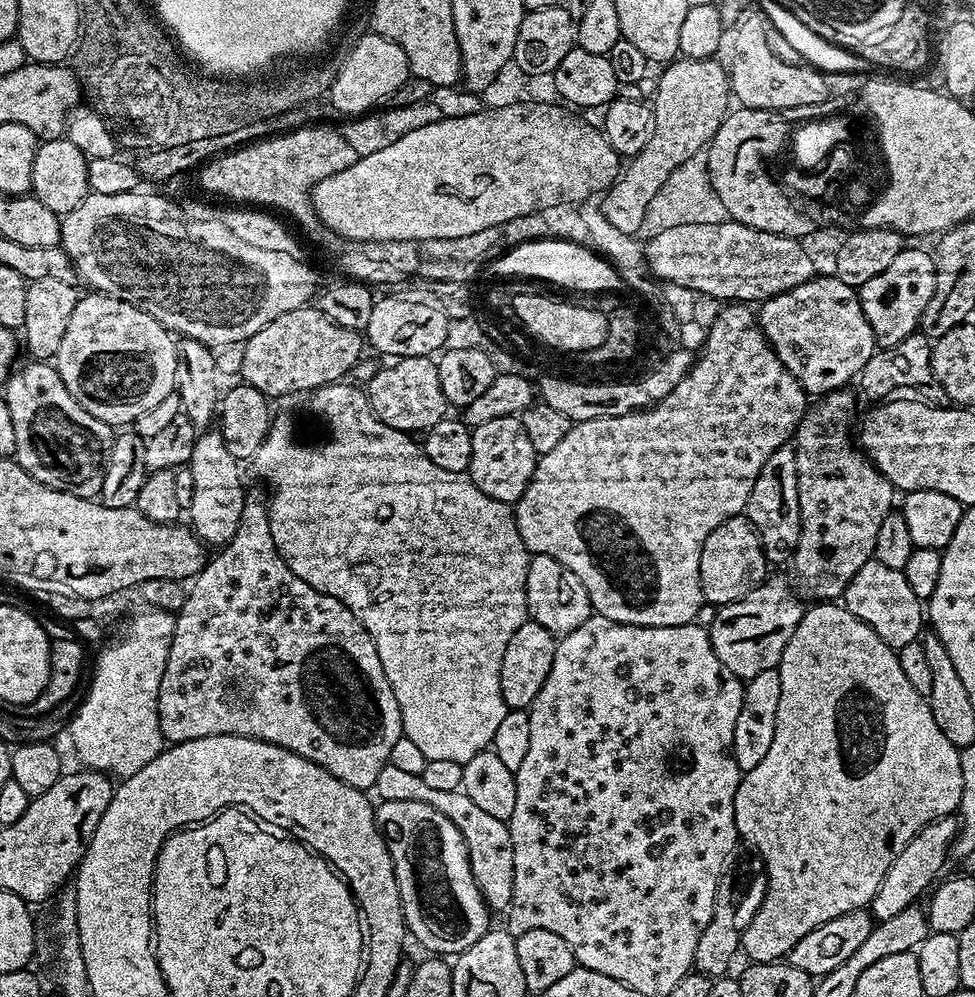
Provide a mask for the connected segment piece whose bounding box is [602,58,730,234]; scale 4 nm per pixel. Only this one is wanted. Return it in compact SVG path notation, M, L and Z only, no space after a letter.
M677 58L663 69L660 81L656 84L656 97L650 100L652 113L654 114L654 135L650 142L637 154L627 161L623 169L622 178L617 179L610 191L603 197L603 211L612 228L617 228L629 234L636 234L644 228L646 210L654 194L662 190L666 178L691 156L699 155L712 141L712 135L718 130L718 126L724 121L724 117L730 111L730 72L727 67L719 64L719 59L710 60L685 60Z

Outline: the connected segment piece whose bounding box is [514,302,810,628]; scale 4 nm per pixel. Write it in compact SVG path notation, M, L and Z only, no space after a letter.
M728 302L723 305L714 322L714 326L706 329L708 336L704 340L704 353L697 355L692 362L692 369L666 394L662 402L642 412L631 412L621 416L606 418L590 418L573 423L571 430L554 446L554 450L543 453L537 459L536 469L530 478L523 494L516 499L516 529L529 553L537 556L558 558L566 570L574 570L578 578L582 578L582 586L586 586L586 594L590 594L593 613L605 616L614 622L633 624L634 626L682 626L691 624L697 619L700 607L706 601L702 594L700 581L700 563L702 562L702 546L706 546L706 538L710 538L713 530L718 530L726 518L741 515L747 509L750 490L754 490L754 482L758 482L758 474L762 474L762 466L766 466L766 458L774 454L774 450L785 447L795 437L796 428L802 422L804 412L810 407L810 397L804 387L782 366L778 354L768 345L764 331L760 329L758 316L752 312L747 303Z

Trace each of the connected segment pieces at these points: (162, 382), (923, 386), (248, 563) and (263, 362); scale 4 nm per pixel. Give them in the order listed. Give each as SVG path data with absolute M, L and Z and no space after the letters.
M87 294L81 295L74 306L74 314L70 314L70 323L66 326L66 335L62 338L62 346L58 346L58 354L54 358L54 366L58 370L58 374L62 378L62 382L66 382L66 390L70 390L70 394L74 394L74 398L78 398L78 402L86 410L90 410L90 414L94 414L94 418L98 418L102 422L113 426L132 426L135 425L136 419L142 414L146 414L146 410L154 410L154 406L158 406L158 402L162 402L162 398L173 395L176 390L176 340L173 333L155 320L150 314L143 312L141 308L135 308L130 302L119 300L113 296L103 294Z
M917 330L915 332L911 332L909 336L906 338L902 338L902 342L898 342L898 346L890 346L889 348L880 348L875 354L870 358L870 362L866 362L866 366L862 371L860 371L860 375L858 377L858 385L860 384L859 391L862 393L864 391L864 396L868 400L868 402L883 402L885 400L890 400L893 398L903 398L906 400L923 400L925 404L935 404L937 406L943 405L945 403L946 397L944 391L942 390L942 386L938 386L938 382L934 378L934 370L930 366L930 358L932 357L932 341L928 339L927 336L924 335L923 332Z
M245 499L242 516L238 522L238 530L234 530L234 538L219 549L216 557L205 563L204 569L191 581L192 589L184 600L180 612L175 613L176 625L174 638L170 646L170 658L166 658L166 670L162 674L162 686L158 686L158 718L160 729L169 745L190 742L194 738L210 738L211 736L245 736L256 740L265 740L274 746L282 746L334 774L346 786L354 786L361 790L375 789L378 774L382 766L389 764L390 750L394 742L404 735L402 714L398 710L398 698L394 698L394 690L390 686L390 678L386 678L386 670L382 670L382 658L378 658L378 650L370 638L370 634L354 618L354 614L338 598L330 598L330 594L322 594L314 590L280 556L274 546L274 538L270 534L268 521L268 505L262 499Z
M319 307L286 310L286 314L278 314L274 322L266 322L258 334L244 341L239 379L269 398L292 396L295 392L311 394L317 388L343 381L347 377L344 375L359 362L363 348L366 340L361 333L330 322Z

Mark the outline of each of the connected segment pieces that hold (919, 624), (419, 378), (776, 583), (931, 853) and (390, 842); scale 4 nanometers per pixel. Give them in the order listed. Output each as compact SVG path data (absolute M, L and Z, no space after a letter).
M870 559L858 574L846 586L842 597L842 607L854 618L866 622L882 642L899 650L902 646L910 646L910 642L920 640L926 628L926 612L922 602L910 590L903 571L890 570L890 566L882 566L882 562Z
M401 356L380 368L366 383L372 413L386 426L409 434L423 434L434 422L445 419L450 405L438 382L438 366L432 356Z
M771 575L742 599L721 605L709 623L709 636L714 652L724 668L747 682L765 670L777 669L786 642L790 640L804 613L803 601L797 591L782 576Z
M943 816L918 830L918 834L914 834L914 838L906 842L902 854L898 854L898 858L890 862L890 870L886 870L886 878L882 878L872 899L870 911L877 921L894 918L894 914L902 914L906 906L917 903L921 899L919 896L923 897L941 879L940 871L948 860L948 852L950 856L953 851L957 831L957 817Z
M380 800L375 805L374 811L376 813L376 827L380 829L380 835L384 837L386 846L390 850L390 858L392 859L394 874L398 882L398 894L404 911L404 923L411 939L413 936L422 947L429 948L432 951L429 953L439 954L444 958L455 957L457 954L466 951L470 946L474 946L474 942L478 942L478 938L482 938L482 934L488 932L490 909L474 882L474 874L470 870L470 858L468 857L462 834L458 834L458 826L454 826L454 822L450 822L450 818L446 818L446 814L440 813L439 810L434 810L434 806L426 806L426 802L386 802L385 800Z

